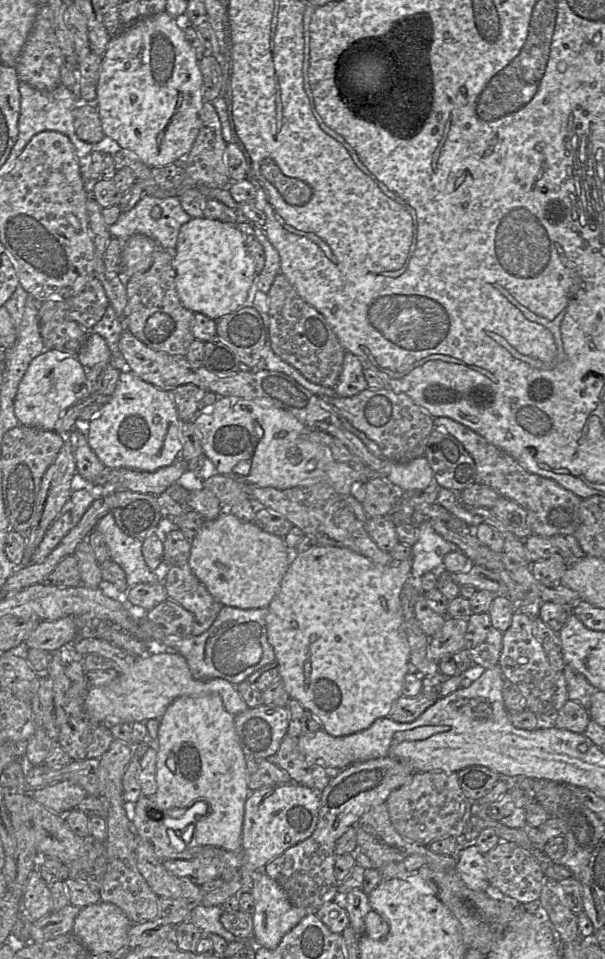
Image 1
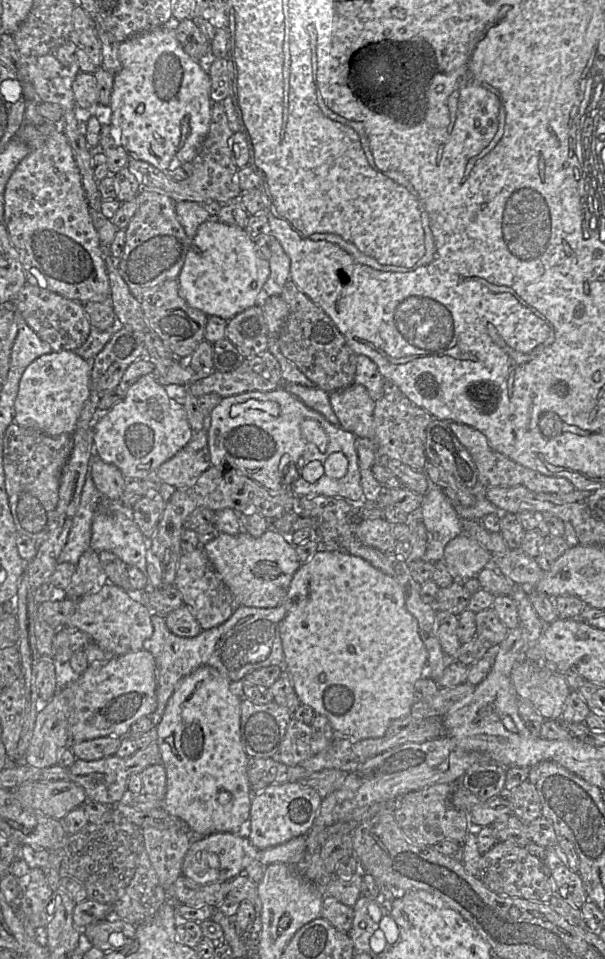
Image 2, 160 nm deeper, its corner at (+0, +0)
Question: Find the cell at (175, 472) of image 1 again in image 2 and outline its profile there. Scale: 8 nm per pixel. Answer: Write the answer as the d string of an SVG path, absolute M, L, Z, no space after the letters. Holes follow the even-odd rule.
M204 428L193 432L190 442L161 464L155 476L162 484L181 488L193 483L210 466L207 429Z

